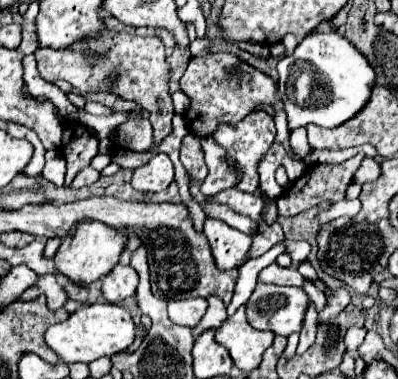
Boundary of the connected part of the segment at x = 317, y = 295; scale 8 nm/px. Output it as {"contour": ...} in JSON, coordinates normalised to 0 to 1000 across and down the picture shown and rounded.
{"contour":[[[766,741],[766,773],[776,778],[776,789],[786,789],[791,799],[802,799],[802,821],[812,815],[812,805],[817,805],[817,778],[812,778],[812,763],[807,757],[796,757],[796,752],[786,752],[786,747],[776,747],[776,741]]]}

